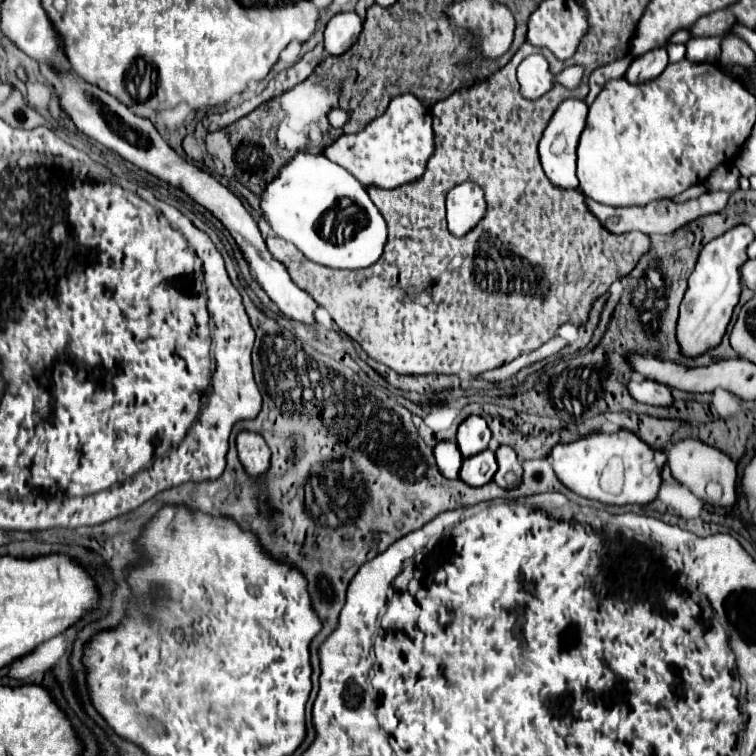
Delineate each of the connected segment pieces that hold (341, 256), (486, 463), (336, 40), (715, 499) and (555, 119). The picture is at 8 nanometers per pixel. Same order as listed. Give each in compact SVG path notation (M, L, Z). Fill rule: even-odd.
M298 153L286 167L282 167L280 175L266 185L262 211L276 235L294 243L314 263L332 269L364 269L374 265L384 253L388 229L378 207L372 203L356 177L352 177L346 169L332 163L324 155Z
M486 449L474 457L468 457L462 461L462 469L460 469L460 479L466 485L472 487L480 487L486 485L488 481L492 481L496 473L496 457L492 449Z
M356 13L334 15L324 31L324 49L328 55L342 55L348 51L362 33L362 19Z
M680 439L668 449L666 463L672 469L672 477L686 485L698 499L720 507L736 503L736 463L720 449L710 447L698 439Z
M566 99L560 103L556 113L552 115L542 139L540 139L540 163L546 173L546 177L556 185L558 189L578 189L578 177L576 177L576 145L578 137L586 125L588 105L580 99Z

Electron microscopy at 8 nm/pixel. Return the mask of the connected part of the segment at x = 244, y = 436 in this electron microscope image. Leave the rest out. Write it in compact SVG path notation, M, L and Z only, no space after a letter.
M242 431L236 439L236 445L238 445L238 459L250 473L250 477L262 479L268 473L270 463L270 449L266 441L256 433Z

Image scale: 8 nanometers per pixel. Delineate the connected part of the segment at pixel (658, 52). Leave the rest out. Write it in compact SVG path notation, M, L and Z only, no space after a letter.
M652 49L632 61L632 65L626 71L626 79L634 85L640 81L652 81L652 77L658 77L668 65L668 53L666 49Z

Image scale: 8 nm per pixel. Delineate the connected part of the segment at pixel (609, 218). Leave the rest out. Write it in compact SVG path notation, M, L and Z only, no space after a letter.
M716 191L716 193L704 193L696 199L684 201L684 203L674 203L672 199L664 199L664 201L652 201L644 207L608 207L608 205L600 205L596 201L592 201L590 197L584 197L590 213L594 213L598 217L598 221L604 225L604 229L608 229L610 233L628 233L628 231L640 231L646 235L654 235L654 233L672 233L676 229L680 229L682 225L702 217L702 215L710 215L710 213L718 213L726 207L728 203L728 193L724 191Z

